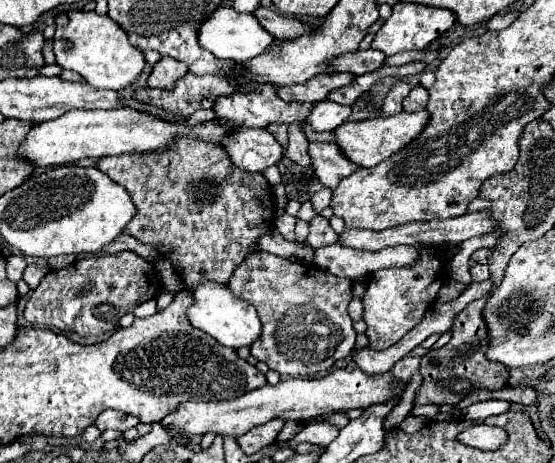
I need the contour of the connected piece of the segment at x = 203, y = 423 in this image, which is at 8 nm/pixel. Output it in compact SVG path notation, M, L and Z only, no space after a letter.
M336 369L330 375L322 379L286 379L278 385L264 385L260 389L254 389L238 399L232 401L206 401L206 403L182 403L176 407L176 411L170 411L160 425L170 427L172 431L194 437L194 435L228 435L232 439L248 433L250 429L264 425L270 419L296 419L306 421L308 417L320 415L320 413L332 413L332 411L346 411L346 409L366 409L366 405L372 405L374 401L386 401L386 397L392 397L394 389L390 389L390 373L386 375L366 375L360 369Z

